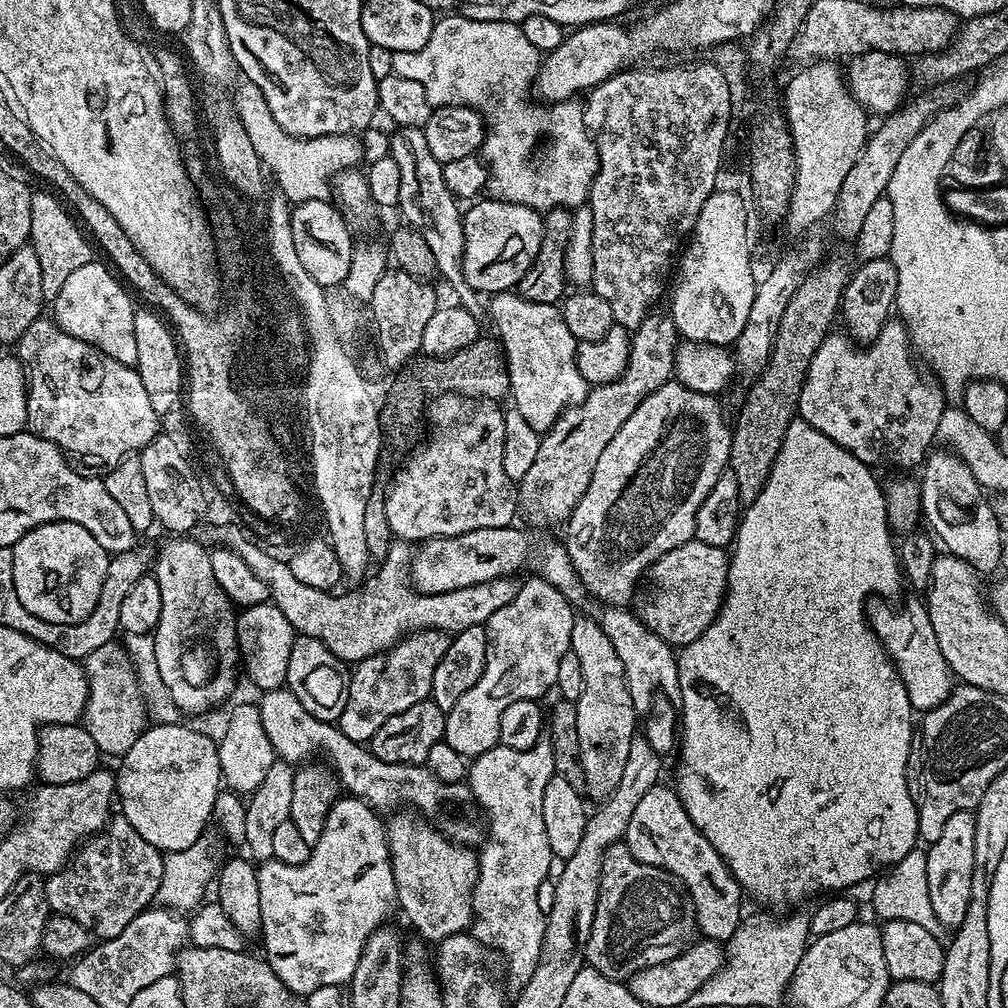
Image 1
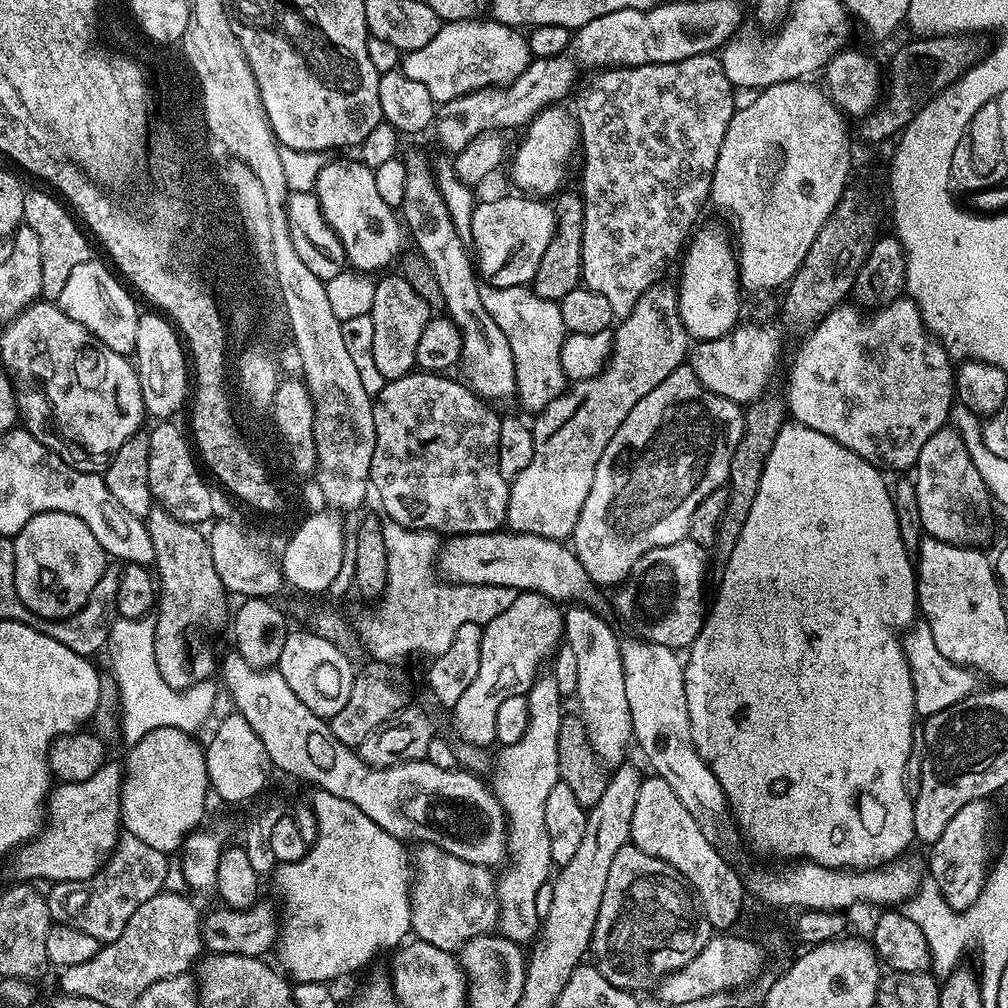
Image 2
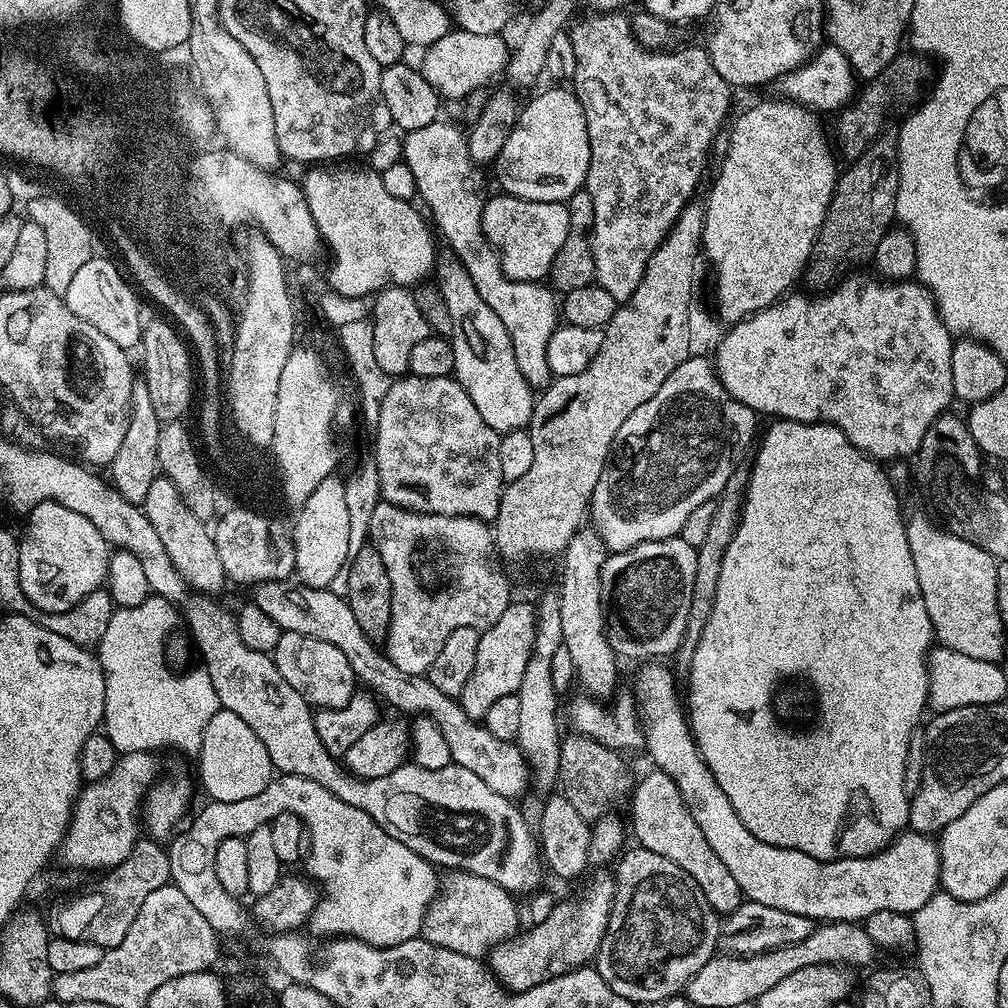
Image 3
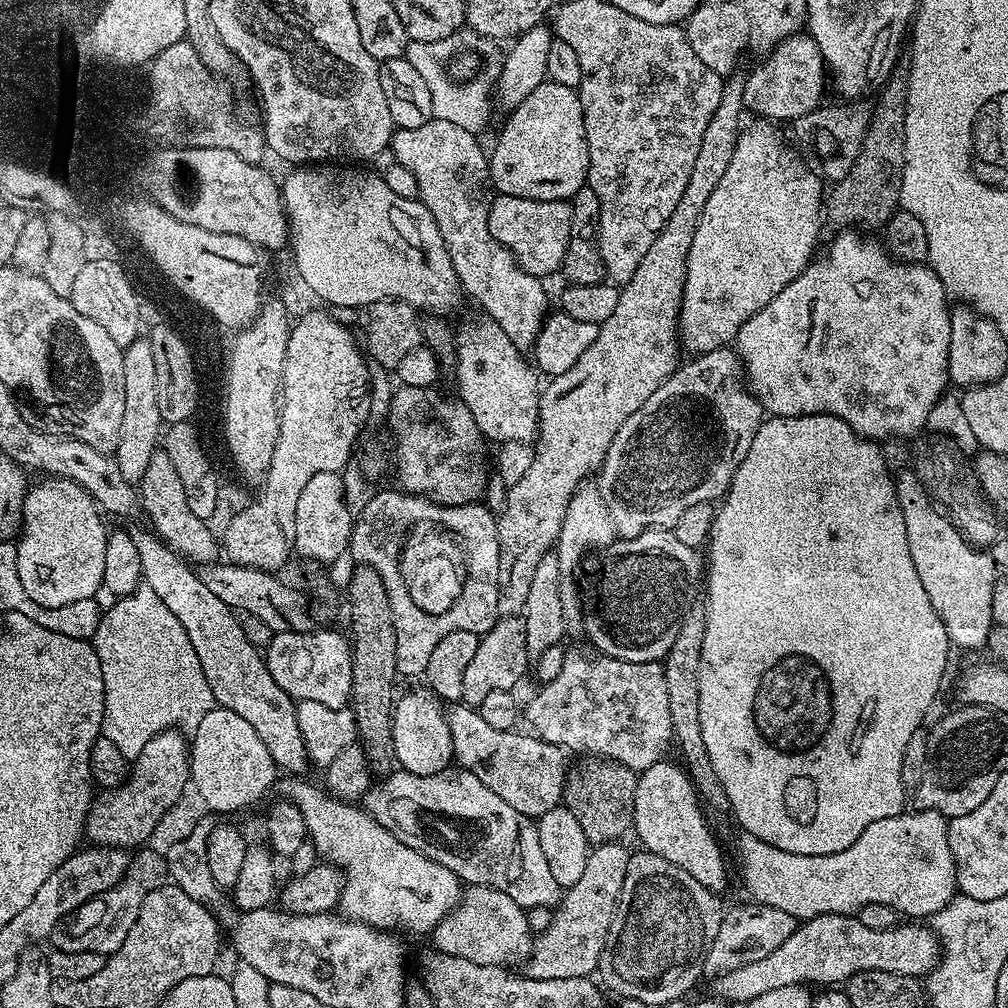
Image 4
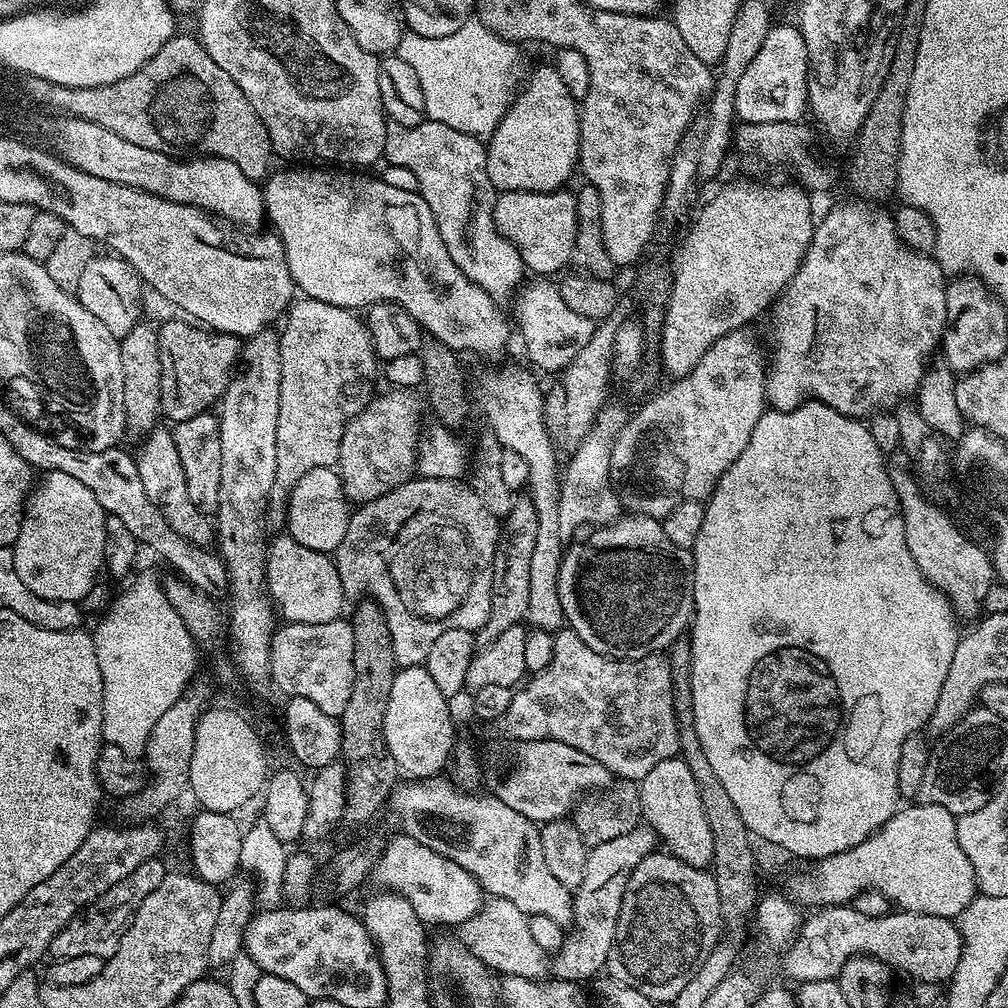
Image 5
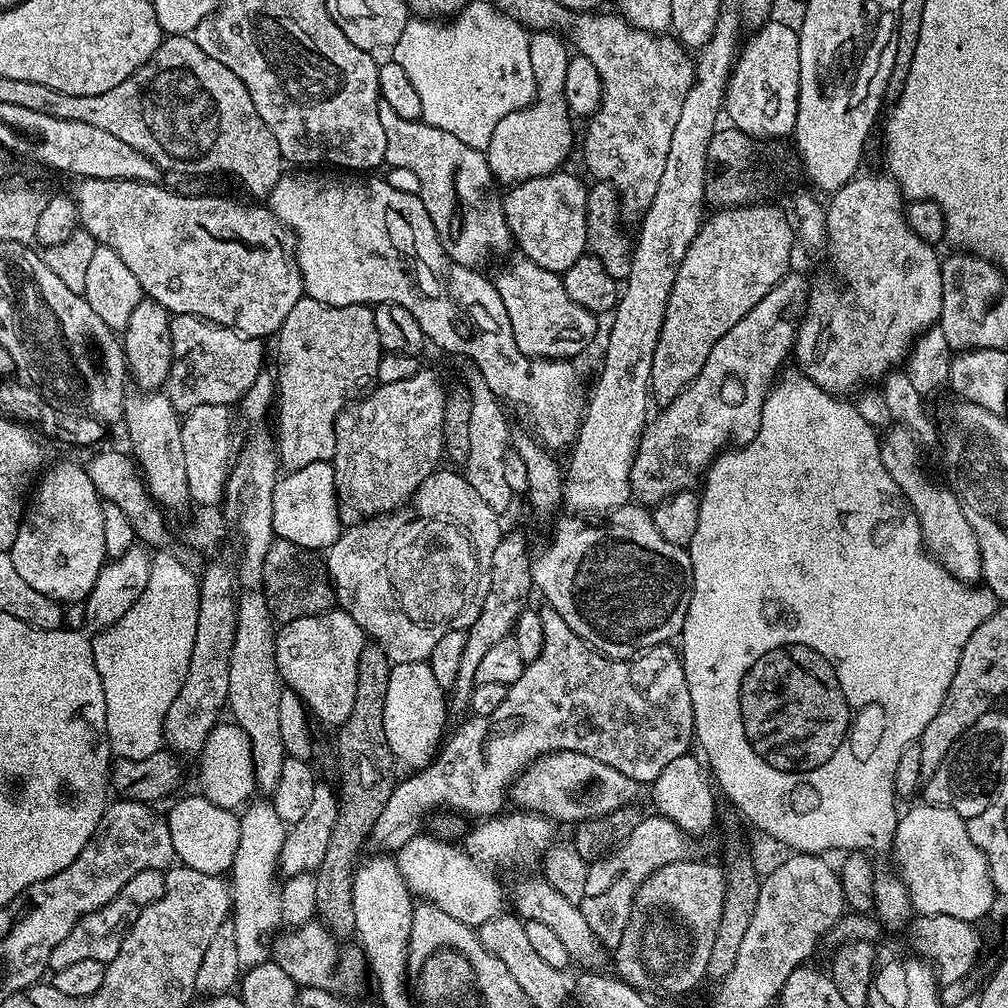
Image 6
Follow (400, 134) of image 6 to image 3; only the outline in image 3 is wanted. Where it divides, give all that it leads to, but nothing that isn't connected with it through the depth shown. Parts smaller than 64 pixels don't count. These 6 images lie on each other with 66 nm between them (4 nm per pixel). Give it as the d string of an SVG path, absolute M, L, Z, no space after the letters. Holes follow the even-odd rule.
M437 118L430 126L422 126L403 138L403 163L408 164L414 173L419 199L424 199L423 207L432 211L431 221L436 222L438 232L440 227L448 243L447 251L462 262L466 274L474 286L478 286L478 294L482 294L486 306L502 318L502 326L506 326L506 334L510 334L522 378L526 378L534 390L547 388L552 371L546 362L546 346L558 326L558 304L552 301L554 292L551 287L531 280L511 280L502 270L500 256L492 249L492 243L482 230L482 210L486 199L484 176L480 173L483 172L481 165L470 158L467 135Z

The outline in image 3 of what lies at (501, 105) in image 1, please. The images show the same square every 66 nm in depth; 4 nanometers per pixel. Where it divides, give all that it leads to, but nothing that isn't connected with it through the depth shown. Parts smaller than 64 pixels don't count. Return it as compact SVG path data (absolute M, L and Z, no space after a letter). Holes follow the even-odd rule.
M449 30L430 47L423 49L422 71L426 82L434 86L445 101L460 100L471 94L475 88L488 84L496 75L503 73L508 66L510 44L503 35L470 34L459 30Z

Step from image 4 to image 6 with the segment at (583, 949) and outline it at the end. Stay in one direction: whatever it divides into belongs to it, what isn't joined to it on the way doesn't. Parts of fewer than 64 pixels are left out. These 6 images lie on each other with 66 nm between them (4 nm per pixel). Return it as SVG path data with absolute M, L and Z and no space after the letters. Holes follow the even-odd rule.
M659 814L641 815L638 826L630 830L626 839L620 841L615 850L600 860L589 863L586 874L586 894L580 903L586 922L590 922L590 930L599 938L605 948L614 950L630 922L632 903L636 892L655 868L666 866L670 862L689 859L693 841L687 832L683 832L670 818Z

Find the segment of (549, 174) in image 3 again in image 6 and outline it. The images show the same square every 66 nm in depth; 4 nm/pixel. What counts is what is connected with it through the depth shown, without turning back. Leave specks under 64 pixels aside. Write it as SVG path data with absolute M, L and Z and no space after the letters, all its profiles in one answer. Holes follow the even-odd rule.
M533 31L528 40L535 98L526 107L506 114L506 117L495 126L490 142L484 149L492 176L506 186L557 171L572 148L574 122L565 100L569 47L565 39L554 32Z

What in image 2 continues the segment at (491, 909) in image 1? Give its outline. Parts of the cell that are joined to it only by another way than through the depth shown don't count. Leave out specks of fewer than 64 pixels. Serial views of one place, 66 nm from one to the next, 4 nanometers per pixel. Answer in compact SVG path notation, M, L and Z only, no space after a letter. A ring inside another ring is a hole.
M551 670L541 671L526 695L526 734L522 734L518 742L503 745L499 749L500 753L494 756L494 767L490 772L492 793L502 806L504 819L508 821L507 859L510 863L503 869L504 873L499 873L496 881L496 901L500 907L498 932L517 942L531 941L537 935L542 920L534 910L534 898L543 884L549 883L554 872L550 834L546 834L546 798L550 790L561 783L558 770L558 730L566 715L566 708L560 705L562 697L558 682L554 682Z

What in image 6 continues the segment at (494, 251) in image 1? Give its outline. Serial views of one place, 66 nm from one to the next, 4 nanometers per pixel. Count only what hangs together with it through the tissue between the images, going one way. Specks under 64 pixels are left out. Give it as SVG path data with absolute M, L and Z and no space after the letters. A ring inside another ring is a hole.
M557 170L542 177L513 184L503 193L504 217L508 227L508 235L512 237L515 247L520 247L519 255L525 260L534 262L546 270L563 274L588 252L586 238L586 198L589 185L583 184L572 172Z

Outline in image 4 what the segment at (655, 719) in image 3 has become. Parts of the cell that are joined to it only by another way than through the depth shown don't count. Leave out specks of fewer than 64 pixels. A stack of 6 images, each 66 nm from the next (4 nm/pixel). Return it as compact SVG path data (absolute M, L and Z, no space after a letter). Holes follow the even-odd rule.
M905 810L896 816L870 822L866 830L846 850L830 852L826 856L811 856L807 850L793 850L770 846L762 838L741 831L736 840L736 864L744 879L744 888L758 904L786 910L797 922L822 914L856 914L868 903L890 906L904 918L930 918L957 895L956 863L950 854L948 820L941 812Z

